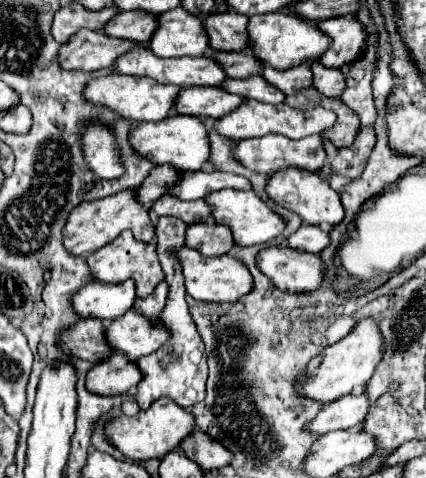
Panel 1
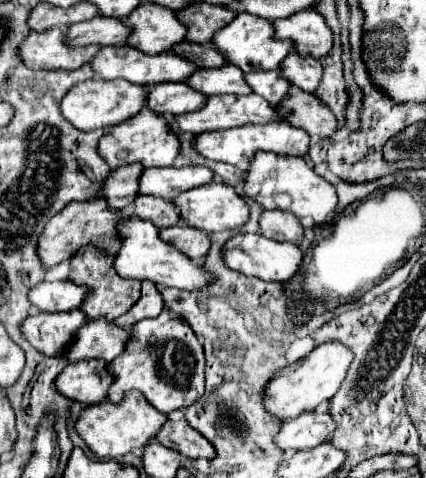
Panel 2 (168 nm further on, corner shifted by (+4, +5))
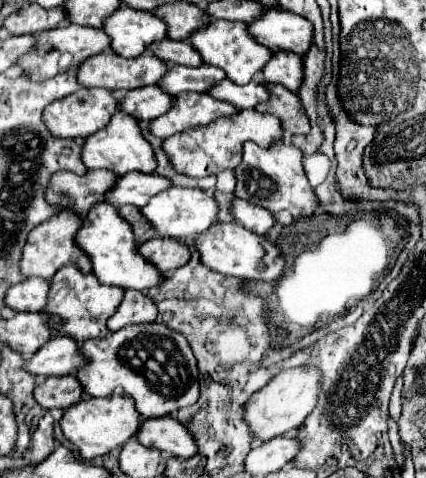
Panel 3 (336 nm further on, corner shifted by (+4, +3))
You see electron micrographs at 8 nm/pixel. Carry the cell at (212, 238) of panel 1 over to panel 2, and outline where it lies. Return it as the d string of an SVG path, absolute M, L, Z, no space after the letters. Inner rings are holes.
M176 225L176 227L162 229L160 239L176 247L180 253L184 253L188 259L194 259L196 263L200 263L210 249L208 233L188 227L188 225Z

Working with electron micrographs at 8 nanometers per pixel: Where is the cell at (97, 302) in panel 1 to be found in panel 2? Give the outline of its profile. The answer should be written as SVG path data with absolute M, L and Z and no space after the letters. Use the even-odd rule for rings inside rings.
M40 281L28 291L30 303L46 313L56 311L72 311L78 309L84 297L88 295L86 287L78 287L72 281Z

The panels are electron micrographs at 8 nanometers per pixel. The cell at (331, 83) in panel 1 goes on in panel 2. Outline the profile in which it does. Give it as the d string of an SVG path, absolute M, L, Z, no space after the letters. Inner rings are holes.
M288 53L288 57L284 57L284 63L280 63L280 73L302 91L314 93L322 79L322 65L312 57Z

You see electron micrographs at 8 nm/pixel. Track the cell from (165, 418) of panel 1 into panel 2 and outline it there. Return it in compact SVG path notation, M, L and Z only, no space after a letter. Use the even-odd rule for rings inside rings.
M128 391L120 403L104 401L96 405L88 405L76 419L76 433L84 439L90 451L98 457L120 457L130 451L144 449L146 443L160 431L162 423L166 423L166 415L156 411L140 391Z

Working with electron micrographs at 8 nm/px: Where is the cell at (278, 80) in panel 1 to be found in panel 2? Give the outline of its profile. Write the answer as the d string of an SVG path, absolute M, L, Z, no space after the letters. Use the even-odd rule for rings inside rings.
M252 71L246 73L246 83L252 87L252 91L260 97L264 97L272 107L278 105L278 101L288 93L290 83L278 75L280 71Z

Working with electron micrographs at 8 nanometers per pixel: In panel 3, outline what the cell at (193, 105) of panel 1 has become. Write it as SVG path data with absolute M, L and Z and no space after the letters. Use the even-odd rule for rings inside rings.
M148 87L148 89L132 89L132 93L126 93L120 109L136 119L156 119L162 113L170 111L174 105L174 97L162 91L160 87Z

